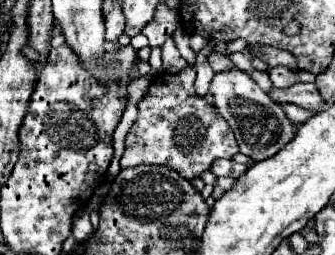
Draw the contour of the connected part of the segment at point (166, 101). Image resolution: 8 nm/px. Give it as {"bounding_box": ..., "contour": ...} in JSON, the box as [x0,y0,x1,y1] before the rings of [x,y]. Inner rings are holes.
{"bounding_box":[121,66,239,180],"contour":[[[187,66],[177,74],[161,72],[153,78],[149,92],[137,104],[139,116],[125,138],[121,168],[155,164],[173,168],[183,178],[193,180],[207,172],[215,160],[233,158],[235,154],[239,154],[233,130],[229,128],[229,124],[225,124],[215,106],[207,104],[203,98],[197,98],[193,80],[193,66]]]}

